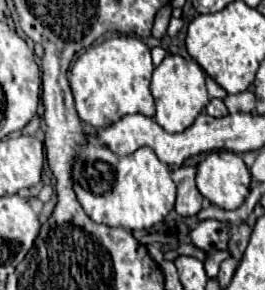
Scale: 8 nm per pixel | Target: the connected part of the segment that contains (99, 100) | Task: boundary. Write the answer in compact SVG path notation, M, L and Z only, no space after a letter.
M119 34L95 42L75 60L69 76L79 118L93 128L107 128L121 120L121 116L155 116L155 102L149 90L153 68L151 50L137 36Z

